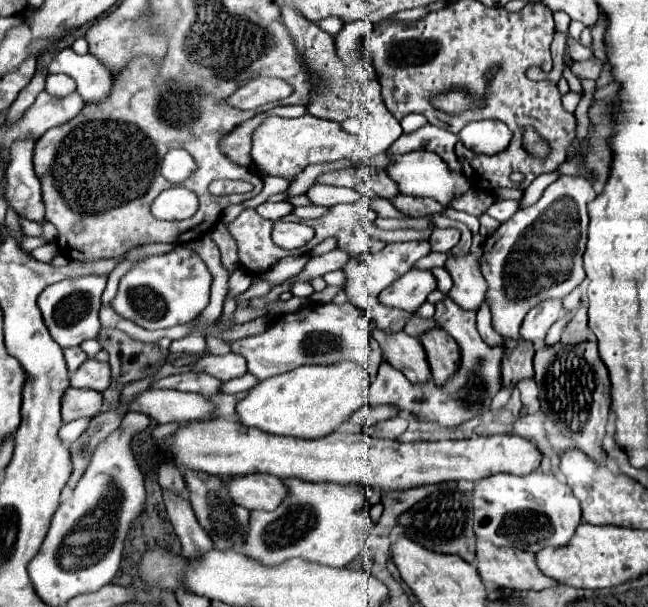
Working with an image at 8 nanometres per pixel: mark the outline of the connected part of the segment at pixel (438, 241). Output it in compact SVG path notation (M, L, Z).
M435 228L429 236L429 244L433 252L451 252L451 248L459 242L459 230L455 228Z

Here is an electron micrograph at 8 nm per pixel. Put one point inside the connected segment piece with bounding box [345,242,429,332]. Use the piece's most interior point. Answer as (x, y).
(367, 274)

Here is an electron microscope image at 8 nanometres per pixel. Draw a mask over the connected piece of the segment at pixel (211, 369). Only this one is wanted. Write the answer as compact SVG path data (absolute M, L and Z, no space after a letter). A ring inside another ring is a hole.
M229 352L225 356L205 354L197 362L193 362L193 370L207 372L207 374L219 378L221 382L227 382L231 378L243 376L247 372L247 364L245 364L245 358L243 356L237 356L233 352Z

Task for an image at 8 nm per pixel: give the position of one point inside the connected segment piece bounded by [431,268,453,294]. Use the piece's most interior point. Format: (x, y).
(444, 282)

